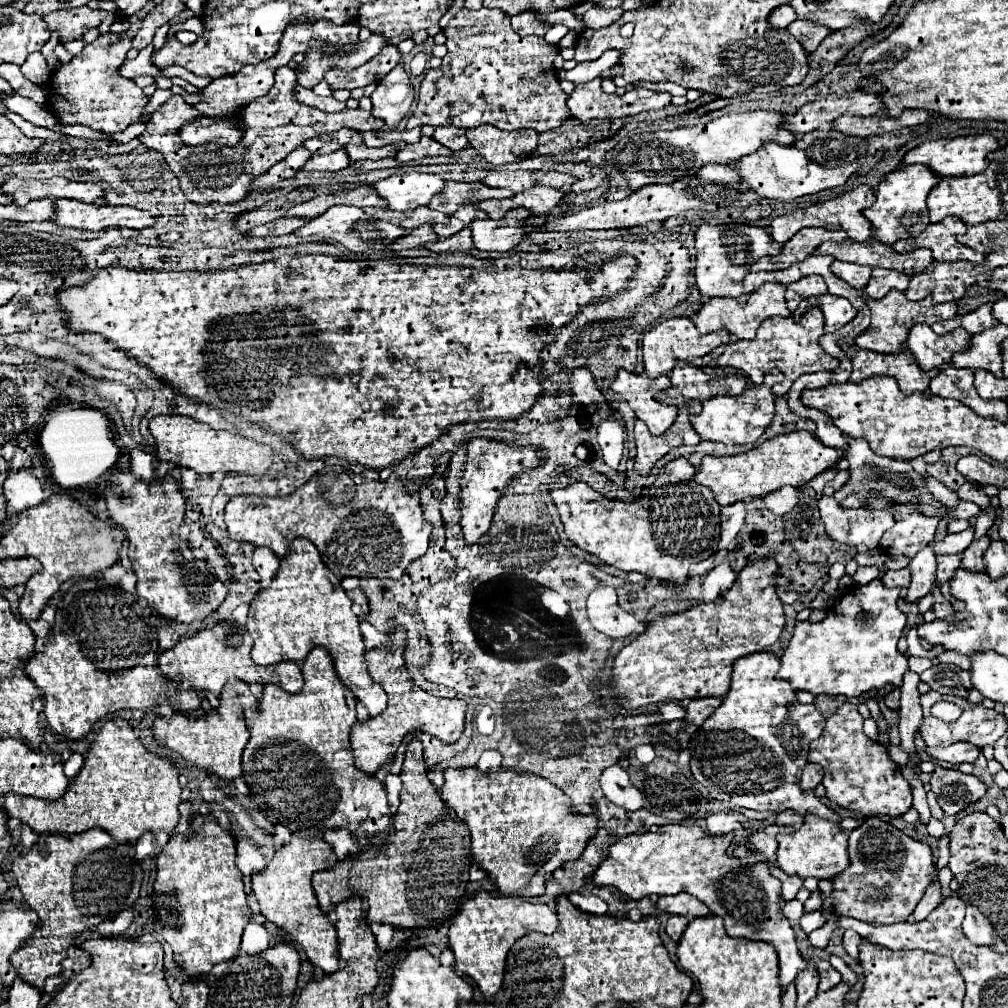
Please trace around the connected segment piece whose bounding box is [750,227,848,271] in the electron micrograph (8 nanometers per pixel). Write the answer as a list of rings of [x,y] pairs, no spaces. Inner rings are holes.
[[[822,227],[802,229],[798,231],[786,245],[782,245],[782,251],[774,257],[762,257],[756,261],[750,271],[780,271],[790,267],[792,263],[804,261],[814,253],[814,249],[824,241],[844,241],[848,235],[844,231],[832,231]]]

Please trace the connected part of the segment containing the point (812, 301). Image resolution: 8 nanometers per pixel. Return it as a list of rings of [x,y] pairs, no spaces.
[[[820,295],[804,299],[798,307],[798,313],[804,313],[810,307],[820,307],[826,319],[824,333],[834,333],[836,329],[842,329],[846,323],[850,323],[856,317],[856,309],[850,305],[848,299],[836,297],[836,295]]]

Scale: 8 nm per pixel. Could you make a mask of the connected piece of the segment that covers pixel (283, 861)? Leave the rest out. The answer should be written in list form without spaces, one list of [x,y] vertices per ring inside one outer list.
[[[292,837],[288,845],[274,853],[264,871],[252,875],[252,891],[256,893],[262,915],[290,933],[294,943],[306,951],[308,961],[324,973],[334,973],[338,967],[338,939],[336,927],[330,923],[328,915],[320,913],[316,893],[312,889],[312,875],[318,869],[334,865],[336,855],[322,837]]]

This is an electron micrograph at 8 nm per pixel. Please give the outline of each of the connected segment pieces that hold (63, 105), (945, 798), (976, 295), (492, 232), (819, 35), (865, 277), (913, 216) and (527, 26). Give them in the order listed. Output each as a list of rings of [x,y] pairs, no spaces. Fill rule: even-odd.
[[[132,25],[126,33],[106,33],[100,35],[94,43],[84,45],[84,49],[56,71],[56,105],[52,105],[54,114],[62,125],[86,125],[104,133],[120,133],[130,123],[144,121],[144,107],[150,97],[132,81],[118,75],[118,67],[124,63],[126,54],[132,49],[132,39],[140,25]]]
[[[936,765],[930,787],[946,815],[958,815],[986,795],[986,785],[978,777],[964,775],[956,769],[944,769],[942,765]]]
[[[972,285],[966,289],[966,295],[958,301],[958,315],[966,315],[974,309],[978,309],[984,303],[994,303],[998,299],[1002,299],[1004,295],[1000,291],[990,291],[990,289],[982,289],[980,285]]]
[[[514,209],[506,213],[504,219],[484,219],[484,221],[474,221],[470,223],[472,235],[474,235],[474,245],[482,251],[510,251],[516,247],[522,237],[526,235],[526,227],[522,225],[532,213],[526,209]]]
[[[802,19],[794,21],[788,27],[788,31],[804,45],[804,49],[808,53],[814,53],[818,49],[820,41],[824,37],[828,37],[828,33],[834,33],[834,29],[824,29],[822,25],[812,25],[812,21],[802,21]]]
[[[834,261],[832,263],[832,273],[840,279],[844,279],[848,285],[852,285],[854,289],[862,291],[868,281],[870,281],[870,267],[864,265],[856,265],[856,263],[844,263],[844,261]]]
[[[904,165],[902,169],[888,173],[876,189],[876,203],[870,209],[864,209],[864,217],[872,223],[872,235],[888,245],[894,245],[898,239],[918,237],[924,231],[924,221],[930,221],[926,197],[938,183],[940,177],[934,175],[926,165]]]
[[[526,11],[526,13],[520,13],[520,15],[514,15],[512,17],[512,29],[520,35],[546,35],[546,31],[550,29],[552,25],[538,19],[532,11]]]

